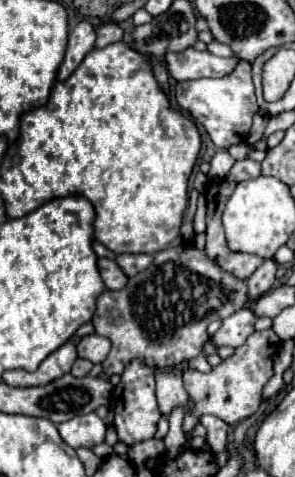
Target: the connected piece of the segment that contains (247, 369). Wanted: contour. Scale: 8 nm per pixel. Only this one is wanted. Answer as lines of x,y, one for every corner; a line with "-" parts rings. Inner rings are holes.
273,329
255,331
241,347
235,349
235,355
227,357
221,365
213,367
211,373
187,371
183,373
185,391
193,399
193,409
187,419
199,419
201,415
217,415
225,423
239,423
241,419
253,415
263,399
261,391
265,383
273,377
273,357
279,349
279,337

